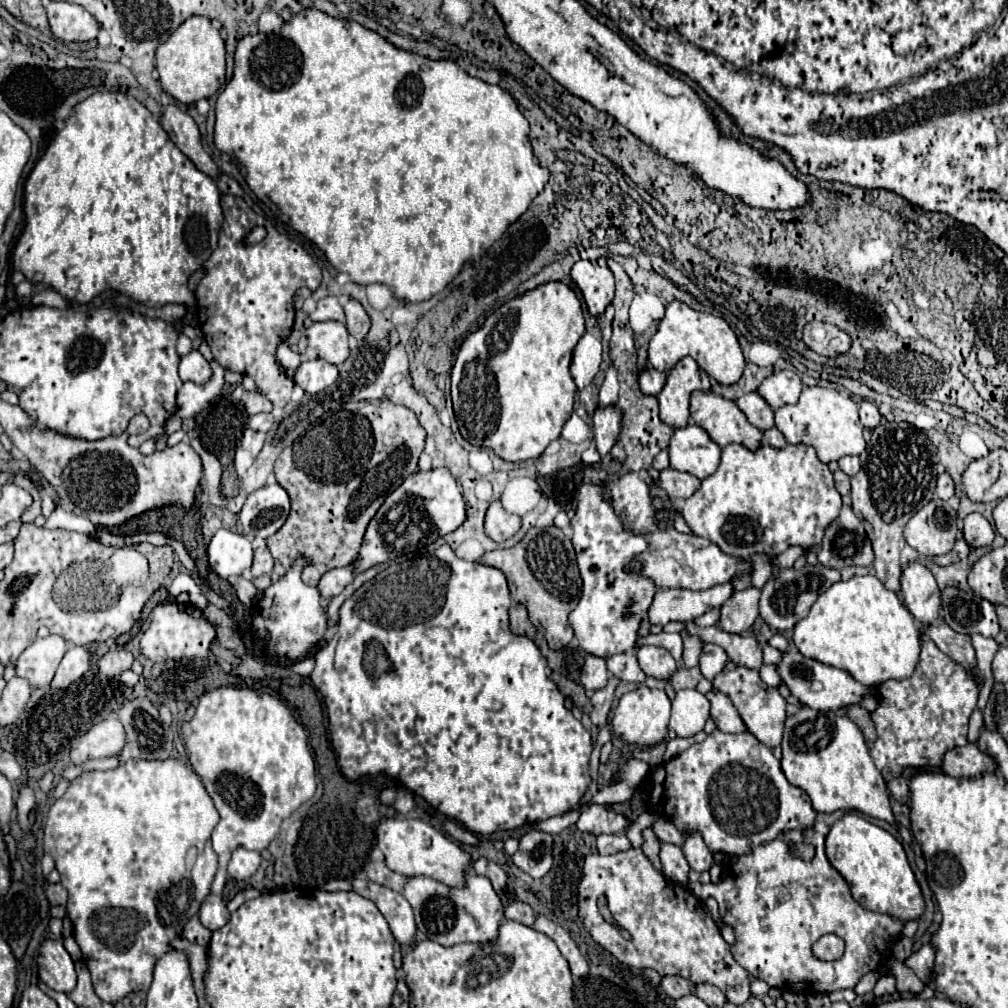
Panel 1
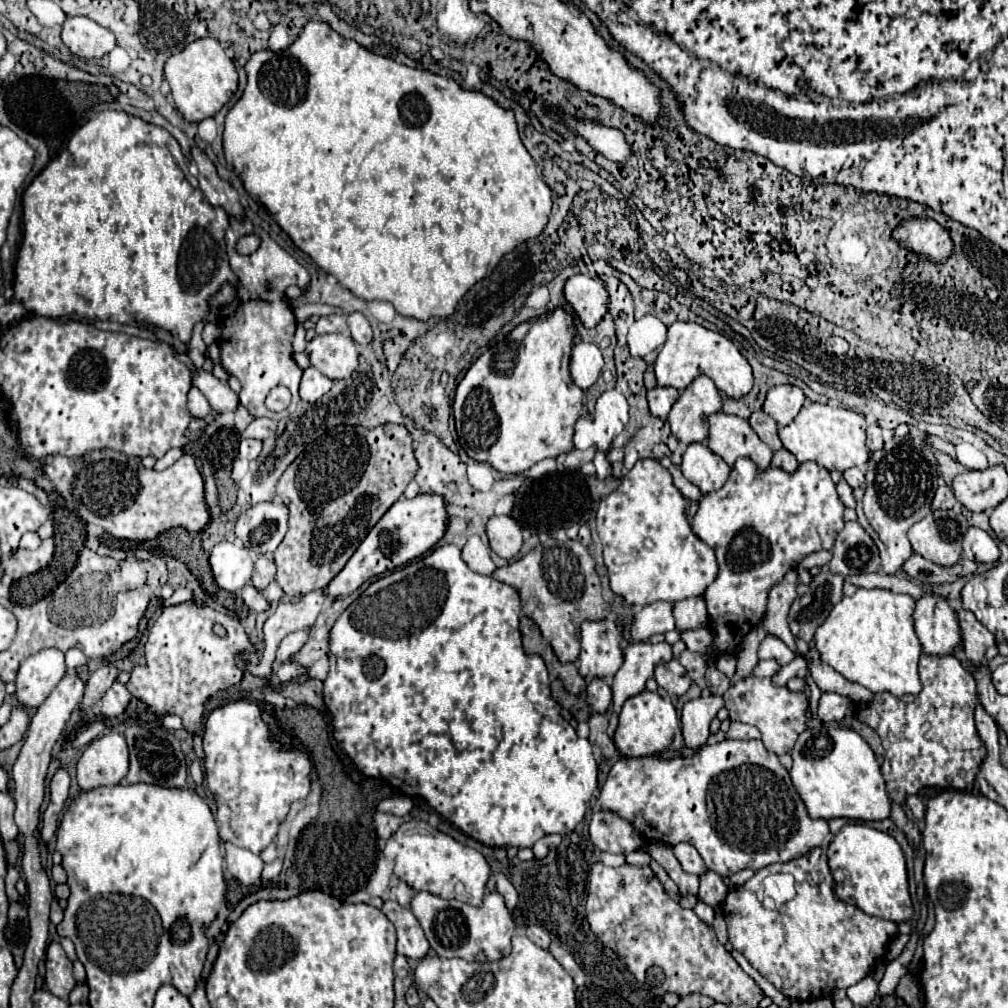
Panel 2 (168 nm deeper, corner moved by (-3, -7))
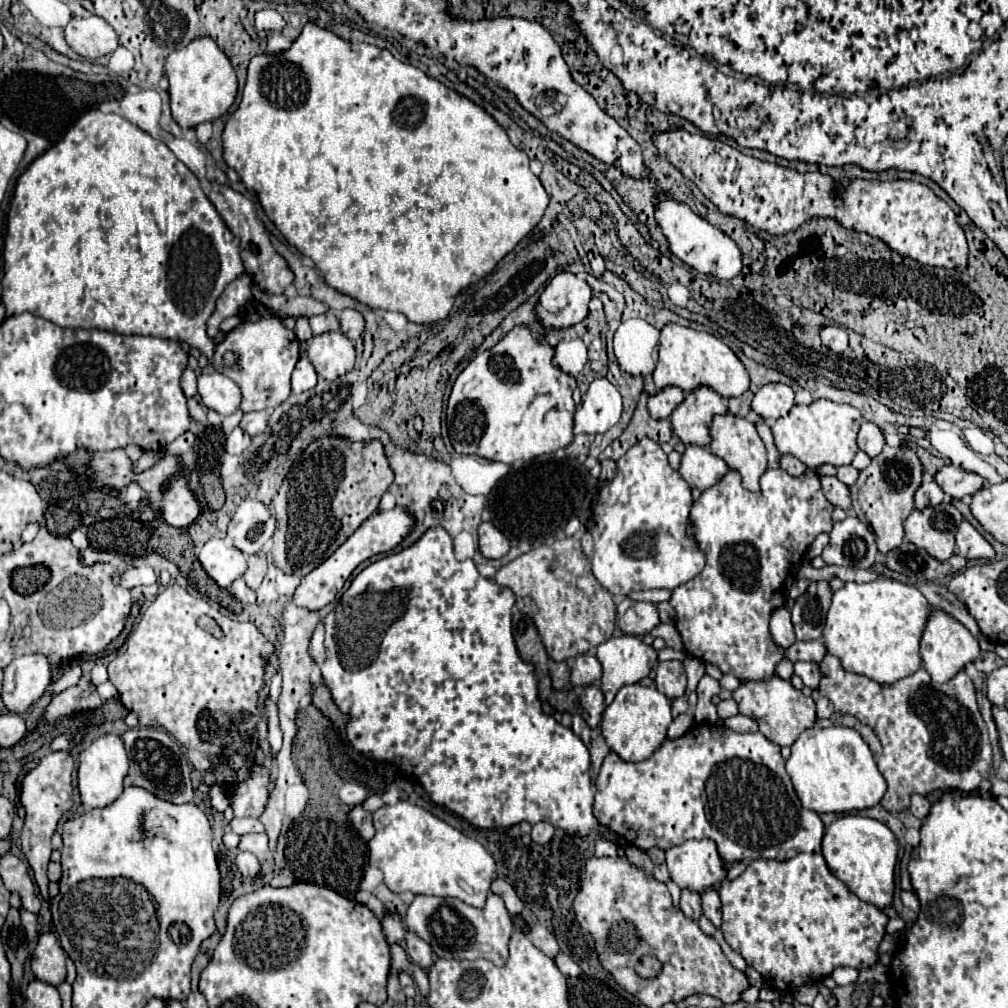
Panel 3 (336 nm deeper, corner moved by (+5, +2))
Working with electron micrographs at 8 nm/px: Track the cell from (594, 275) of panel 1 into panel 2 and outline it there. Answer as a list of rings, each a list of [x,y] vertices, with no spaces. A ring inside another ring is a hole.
[[[589,275],[569,277],[563,295],[587,329],[595,327],[607,313],[607,289]]]

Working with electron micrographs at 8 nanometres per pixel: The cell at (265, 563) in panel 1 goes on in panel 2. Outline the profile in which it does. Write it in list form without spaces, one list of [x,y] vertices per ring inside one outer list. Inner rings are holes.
[[[259,557],[255,561],[255,571],[253,571],[253,587],[257,591],[263,591],[271,581],[275,579],[275,563],[265,559],[265,557]]]

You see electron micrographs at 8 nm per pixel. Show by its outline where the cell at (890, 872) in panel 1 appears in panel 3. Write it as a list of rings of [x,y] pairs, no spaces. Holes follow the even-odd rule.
[[[847,814],[825,830],[821,848],[831,874],[839,878],[853,894],[881,910],[891,906],[895,892],[897,840],[885,824],[858,814]]]

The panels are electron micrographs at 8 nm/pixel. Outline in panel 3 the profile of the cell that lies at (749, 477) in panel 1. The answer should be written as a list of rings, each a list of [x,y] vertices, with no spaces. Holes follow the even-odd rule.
[[[767,468],[761,478],[761,492],[749,492],[741,486],[737,470],[729,470],[715,486],[701,492],[699,500],[691,508],[691,530],[689,534],[697,540],[705,552],[707,564],[699,576],[673,590],[669,604],[675,608],[679,622],[677,630],[683,638],[685,650],[703,660],[719,666],[723,674],[733,674],[739,680],[767,678],[775,672],[775,664],[783,658],[767,630],[767,618],[771,610],[783,606],[787,590],[795,580],[799,564],[809,544],[821,532],[831,532],[833,504],[827,500],[819,474],[807,470],[801,476],[791,476],[781,468]]]

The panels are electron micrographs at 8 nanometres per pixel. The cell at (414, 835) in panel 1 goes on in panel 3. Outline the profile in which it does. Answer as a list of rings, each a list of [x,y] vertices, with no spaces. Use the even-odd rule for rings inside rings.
[[[397,802],[393,806],[383,806],[375,812],[375,836],[369,840],[369,862],[379,866],[385,874],[385,884],[401,894],[405,890],[413,894],[431,894],[431,896],[455,896],[469,906],[483,908],[483,902],[489,894],[491,878],[495,878],[495,860],[491,854],[473,838],[461,834],[447,822],[435,818],[425,808],[413,806],[409,802]]]

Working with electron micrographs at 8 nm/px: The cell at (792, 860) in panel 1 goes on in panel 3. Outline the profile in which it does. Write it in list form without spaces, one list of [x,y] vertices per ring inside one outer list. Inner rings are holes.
[[[797,854],[791,860],[753,860],[735,880],[723,880],[721,896],[721,932],[725,942],[753,966],[769,986],[781,994],[795,994],[807,982],[821,982],[839,966],[869,968],[877,962],[877,946],[885,936],[889,918],[879,908],[859,900],[827,868],[821,854]]]

